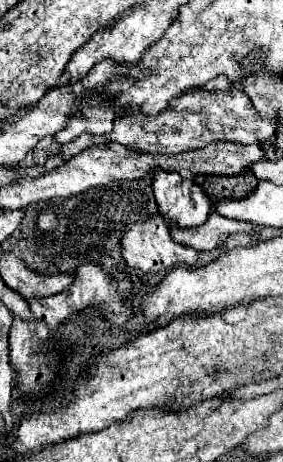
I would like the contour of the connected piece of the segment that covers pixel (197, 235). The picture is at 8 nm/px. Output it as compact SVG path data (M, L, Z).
M212 211L202 227L194 227L194 229L186 229L186 231L182 231L182 229L172 231L172 239L176 243L192 247L196 251L210 251L216 245L224 243L226 237L230 237L230 235L252 233L252 231L254 231L254 227L250 223L226 219L226 217L218 215L216 211Z

